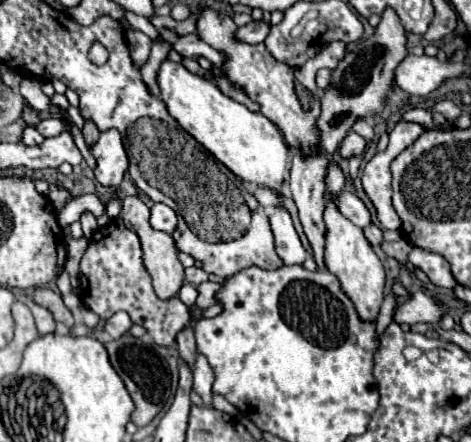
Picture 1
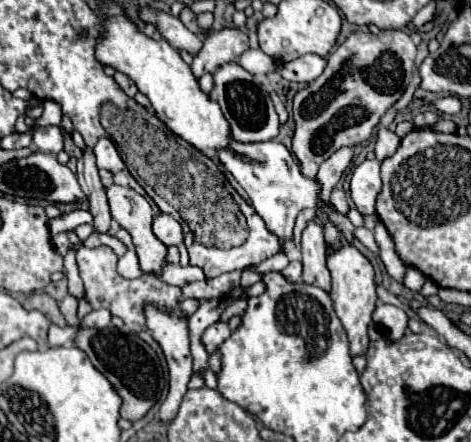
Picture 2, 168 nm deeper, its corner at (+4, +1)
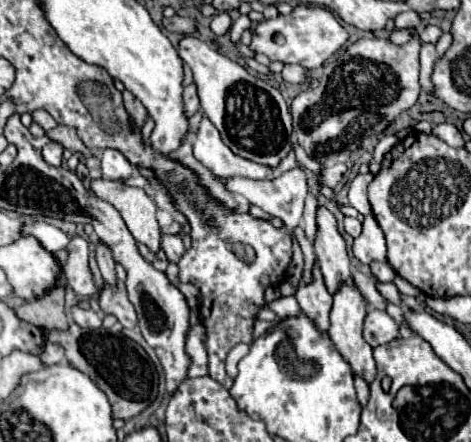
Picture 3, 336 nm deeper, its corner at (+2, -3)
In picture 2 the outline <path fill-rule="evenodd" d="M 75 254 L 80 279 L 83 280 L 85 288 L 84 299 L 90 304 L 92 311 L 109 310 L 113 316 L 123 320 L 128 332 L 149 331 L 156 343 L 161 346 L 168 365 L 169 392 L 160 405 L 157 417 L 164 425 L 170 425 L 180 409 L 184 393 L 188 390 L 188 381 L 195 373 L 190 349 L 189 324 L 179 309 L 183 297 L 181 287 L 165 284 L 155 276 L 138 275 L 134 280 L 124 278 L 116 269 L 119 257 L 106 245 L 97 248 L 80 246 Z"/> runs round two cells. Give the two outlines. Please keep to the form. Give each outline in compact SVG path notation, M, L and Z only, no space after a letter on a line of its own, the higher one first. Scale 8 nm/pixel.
M106 245L97 248L80 246L75 254L80 279L83 280L85 288L84 299L90 304L92 311L109 310L113 316L123 320L128 332L140 333L147 331L147 327L145 327L145 308L148 305L166 311L179 309L183 297L181 287L165 284L162 280L159 280L159 277L155 276L138 275L134 280L124 278L116 269L119 257L114 254L112 248Z
M148 305L145 308L145 327L147 327L147 331L150 332L156 343L161 346L168 365L169 392L167 397L165 397L165 401L160 405L157 417L164 425L170 425L170 422L174 421L176 413L180 409L184 393L188 390L188 381L193 373L195 373L195 370L193 370L193 356L190 349L189 324L183 318L183 313L180 313L180 309L166 311L156 309L153 305Z

